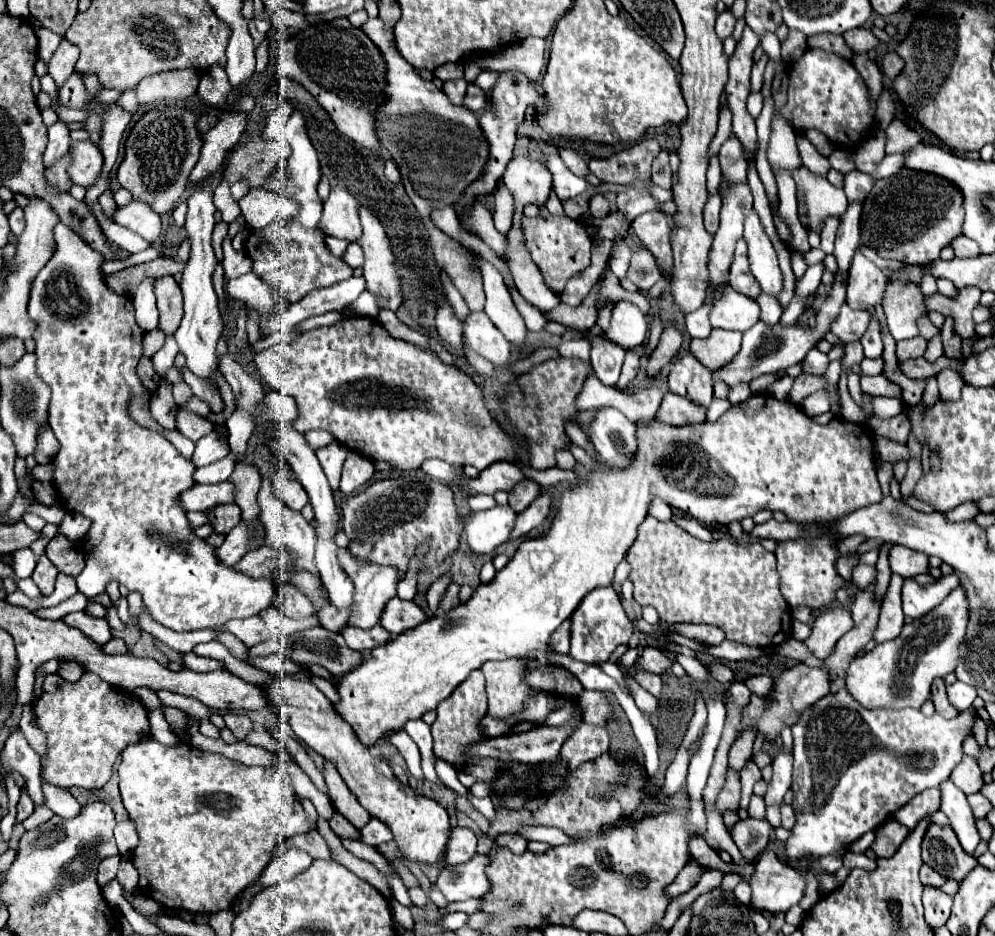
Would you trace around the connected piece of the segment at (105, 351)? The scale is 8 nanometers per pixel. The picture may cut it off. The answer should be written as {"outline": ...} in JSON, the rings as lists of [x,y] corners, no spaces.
{"outline":[[[57,224],[53,234],[57,248],[33,282],[29,318],[37,324],[33,332],[37,344],[37,372],[53,392],[49,404],[49,426],[61,444],[51,462],[53,486],[67,512],[91,520],[91,528],[83,540],[85,568],[77,576],[77,588],[87,598],[93,598],[103,594],[111,580],[117,580],[131,592],[139,592],[147,612],[171,630],[203,630],[221,626],[233,618],[259,614],[271,606],[271,600],[275,600],[275,588],[279,588],[279,582],[275,576],[251,578],[243,572],[235,572],[233,566],[225,566],[215,556],[215,548],[207,544],[207,540],[195,534],[187,520],[187,512],[179,506],[179,496],[187,488],[195,486],[193,474],[197,466],[159,430],[137,424],[129,412],[133,398],[145,398],[151,404],[155,396],[153,390],[143,386],[137,374],[137,364],[143,358],[145,332],[135,322],[131,298],[115,294],[107,286],[105,272],[101,270],[101,264],[105,262],[101,252],[95,252],[65,224]]]}

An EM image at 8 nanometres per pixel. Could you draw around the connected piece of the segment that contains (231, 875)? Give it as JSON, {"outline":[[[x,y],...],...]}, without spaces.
{"outline":[[[153,738],[141,740],[139,744],[127,746],[121,752],[121,764],[119,764],[119,790],[121,790],[121,798],[123,804],[129,812],[129,816],[135,820],[137,824],[137,834],[139,834],[139,846],[133,852],[133,866],[139,872],[139,892],[141,894],[149,894],[151,898],[163,902],[163,906],[187,906],[187,908],[177,908],[177,910],[189,910],[193,914],[215,914],[221,910],[229,910],[231,902],[249,886],[253,886],[259,876],[263,874],[263,870],[267,868],[267,864],[271,862],[271,858],[275,856],[275,834],[279,830],[279,824],[285,824],[289,820],[289,816],[293,814],[293,806],[297,800],[297,794],[293,790],[293,784],[289,782],[289,776],[285,772],[285,766],[293,762],[293,758],[283,750],[277,754],[279,764],[275,766],[245,766],[241,762],[223,758],[219,754],[211,754],[211,752],[203,752],[199,748],[191,748],[191,744],[179,742],[177,746],[163,746],[159,742],[155,742]]]}

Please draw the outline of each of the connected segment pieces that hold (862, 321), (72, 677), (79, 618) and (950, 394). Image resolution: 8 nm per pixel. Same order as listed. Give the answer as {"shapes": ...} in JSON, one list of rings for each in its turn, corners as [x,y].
{"shapes":[[[[843,304],[837,320],[831,322],[831,332],[845,344],[859,340],[869,326],[869,318],[867,310],[853,310],[849,304]]],[[[61,662],[61,668],[59,668],[59,676],[65,680],[65,666],[67,666],[67,682],[77,682],[81,680],[83,676],[83,668],[79,664],[73,664],[73,662]]],[[[71,612],[71,614],[63,616],[63,622],[67,626],[73,626],[73,628],[85,632],[97,644],[107,644],[107,640],[111,640],[109,626],[107,626],[107,622],[103,618],[93,618],[89,614],[85,614],[85,612]]],[[[942,370],[937,376],[939,397],[945,401],[957,401],[961,397],[961,390],[965,385],[957,371]]]]}

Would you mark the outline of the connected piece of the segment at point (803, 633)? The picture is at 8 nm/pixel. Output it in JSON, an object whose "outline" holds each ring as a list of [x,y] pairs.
{"outline":[[[795,619],[792,620],[792,627],[791,627],[791,637],[798,640],[804,641],[807,639],[812,632],[812,628],[804,623],[801,623]]]}

